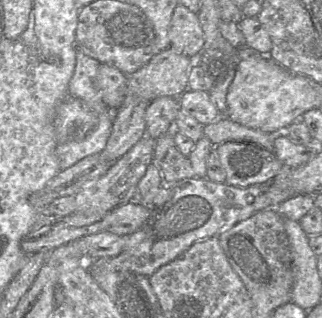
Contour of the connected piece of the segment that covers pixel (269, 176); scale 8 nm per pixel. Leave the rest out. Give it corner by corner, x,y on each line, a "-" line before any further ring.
224,142
215,151
226,172
226,184
247,188
271,182
284,164
272,151
245,142

